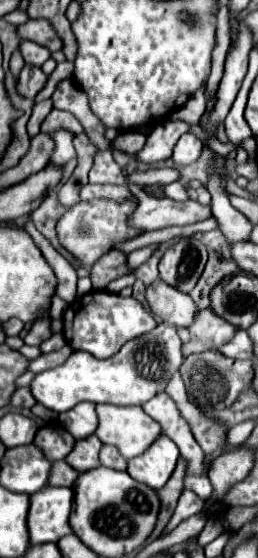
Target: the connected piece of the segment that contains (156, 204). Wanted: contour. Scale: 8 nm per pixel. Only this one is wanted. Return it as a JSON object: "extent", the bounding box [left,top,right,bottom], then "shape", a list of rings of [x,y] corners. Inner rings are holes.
{"extent":[130,193,212,231],"shape":[[[136,193],[140,205],[136,213],[130,217],[130,227],[152,231],[152,229],[164,229],[170,225],[190,225],[204,221],[212,217],[212,211],[208,205],[202,205],[198,201],[172,201],[172,199],[154,199],[146,197],[146,193]]]}

